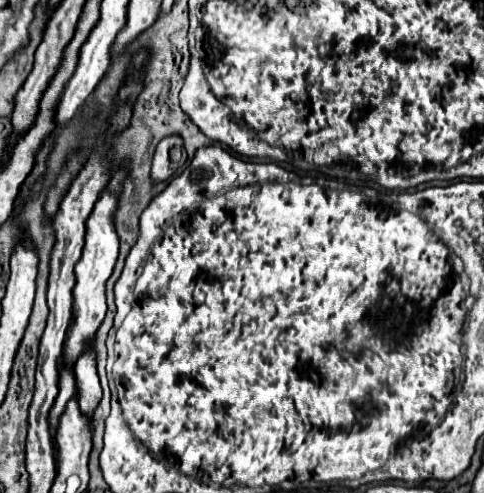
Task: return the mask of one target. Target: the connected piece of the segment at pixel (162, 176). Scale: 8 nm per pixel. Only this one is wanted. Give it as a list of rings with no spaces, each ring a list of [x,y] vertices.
[[[177,135],[165,137],[157,145],[157,151],[155,151],[155,157],[153,157],[151,181],[153,183],[167,181],[185,163],[185,159],[187,159],[187,153],[185,153],[181,137],[177,137]]]

